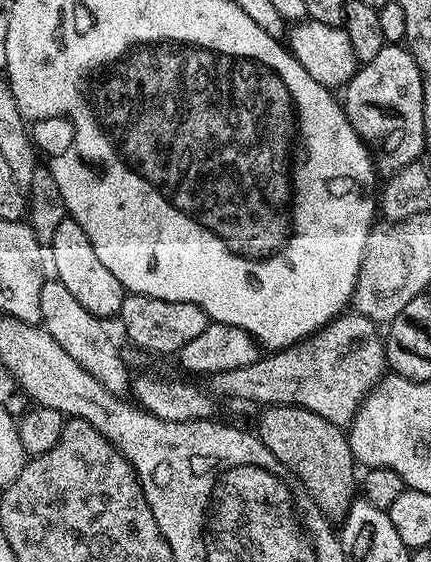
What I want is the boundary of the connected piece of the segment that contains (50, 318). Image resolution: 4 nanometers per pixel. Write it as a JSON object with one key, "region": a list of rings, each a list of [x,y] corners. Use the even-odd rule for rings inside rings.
{"region":[[[55,278],[45,279],[41,305],[40,324],[48,331],[50,338],[54,338],[54,342],[58,342],[58,346],[62,346],[62,350],[66,350],[66,354],[70,354],[70,358],[82,366],[82,370],[94,374],[94,378],[98,378],[98,382],[102,382],[102,386],[106,386],[113,396],[123,397],[130,388],[130,373],[104,325],[107,323],[101,317],[90,314],[90,310],[85,310],[74,294],[70,294],[70,290],[66,290],[66,286]]]}

